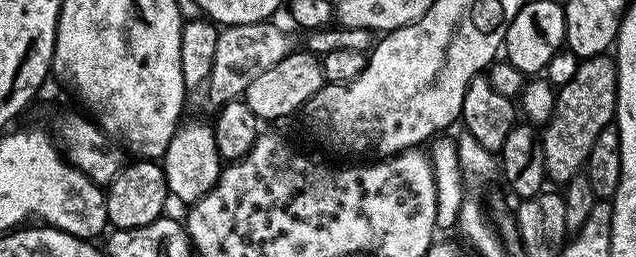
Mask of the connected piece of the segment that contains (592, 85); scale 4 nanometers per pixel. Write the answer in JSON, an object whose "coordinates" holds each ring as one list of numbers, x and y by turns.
{"coordinates":[[609,55,592,56,581,61,574,77,557,89,554,115,541,129,546,175,558,186,564,186,585,169,592,142,600,130,615,119,618,110,618,69]]}

